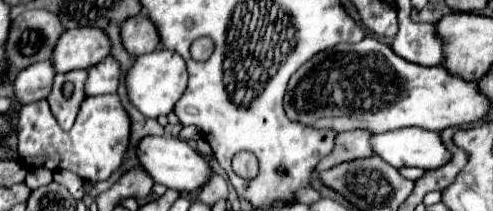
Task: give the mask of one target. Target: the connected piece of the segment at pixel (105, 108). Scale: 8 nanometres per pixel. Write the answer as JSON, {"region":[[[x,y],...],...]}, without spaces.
{"region":[[[118,94],[90,96],[82,102],[82,110],[74,126],[66,132],[58,126],[50,104],[46,98],[26,104],[20,110],[18,120],[18,154],[26,168],[50,168],[50,170],[70,170],[82,180],[100,182],[106,180],[114,170],[122,166],[130,146],[132,120],[124,110]]]}

